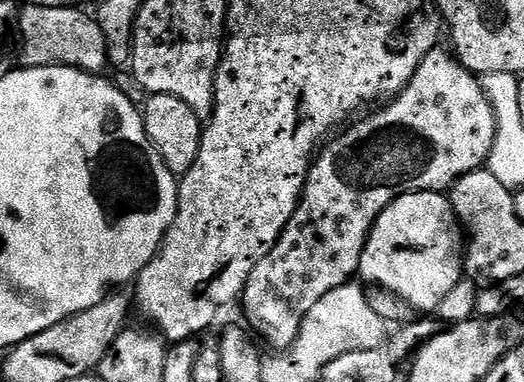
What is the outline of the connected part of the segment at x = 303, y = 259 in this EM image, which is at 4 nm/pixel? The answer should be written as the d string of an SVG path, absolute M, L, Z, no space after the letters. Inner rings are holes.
M444 48L432 50L421 61L419 68L415 72L415 76L411 76L411 80L402 88L400 94L396 95L388 104L382 105L377 109L372 111L374 114L370 118L358 117L352 124L346 125L340 133L330 137L318 149L313 160L313 165L309 167L309 175L305 181L305 190L301 194L301 201L297 204L296 212L291 216L287 228L283 228L283 232L279 236L275 248L271 248L271 252L267 252L267 256L263 256L263 260L259 260L259 264L255 264L255 268L245 285L245 290L241 293L239 306L245 309L246 320L244 319L244 321L247 323L248 329L262 343L265 341L269 345L269 348L272 348L274 351L280 352L288 348L291 344L295 344L295 340L299 336L299 328L303 324L307 312L311 312L311 308L315 308L315 304L319 304L319 300L323 300L323 296L327 296L327 292L331 292L340 286L350 285L352 278L349 277L352 274L354 277L360 271L363 248L367 244L369 233L373 231L373 226L376 224L378 216L398 196L401 194L411 194L414 190L448 191L449 187L457 183L467 172L482 169L488 163L489 153L495 144L495 136L497 135L497 117L493 111L493 106L489 102L489 97L485 95L482 79L468 70L466 66L462 66L456 57L450 51L448 54Z

